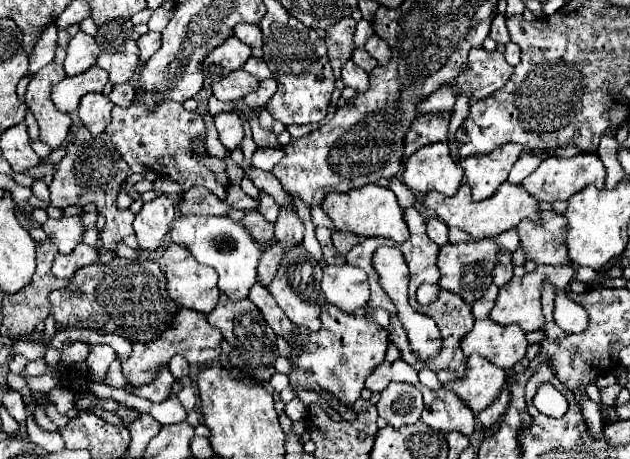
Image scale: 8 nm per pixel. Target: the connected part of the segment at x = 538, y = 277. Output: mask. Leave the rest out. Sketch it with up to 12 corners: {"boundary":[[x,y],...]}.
{"boundary":[[539,265],[499,289],[491,319],[543,329],[541,287],[559,291],[573,279],[569,265]]}

